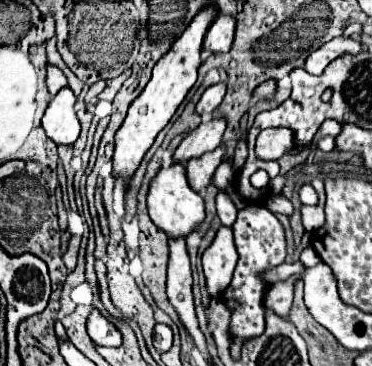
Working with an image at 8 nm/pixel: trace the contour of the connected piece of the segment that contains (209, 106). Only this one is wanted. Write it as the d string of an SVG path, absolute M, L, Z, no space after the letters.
M217 83L217 85L207 87L207 89L203 91L199 103L197 103L197 113L199 113L199 115L209 115L209 113L213 113L213 111L221 105L221 101L223 101L223 97L225 97L225 91L227 91L227 85L225 85L225 83Z

